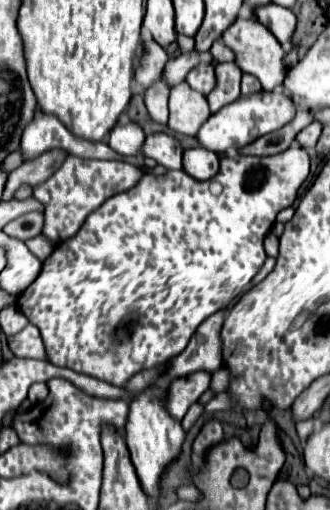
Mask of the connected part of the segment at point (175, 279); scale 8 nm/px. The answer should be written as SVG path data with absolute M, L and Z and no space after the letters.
M291 144L281 154L263 156L263 158L259 158L259 156L241 156L241 154L223 156L221 164L219 164L219 172L211 178L211 180L215 180L223 186L219 196L213 196L209 192L209 182L211 180L205 180L205 182L195 180L183 170L167 170L161 176L143 174L139 184L135 184L135 188L105 200L95 212L91 212L91 216L87 216L81 230L73 238L67 238L65 242L61 242L55 248L55 252L43 262L41 276L17 298L17 308L27 316L27 320L33 326L39 328L51 364L65 366L65 368L71 368L75 372L89 374L89 376L105 380L113 386L123 386L133 374L137 374L141 370L155 368L155 366L167 362L169 358L177 356L179 352L183 352L185 346L189 344L189 338L193 336L193 332L197 330L197 326L205 318L209 318L211 314L215 314L221 308L227 308L233 302L233 298L237 298L239 294L245 292L245 286L259 272L259 268L263 266L263 262L267 258L267 254L263 250L265 234L271 230L271 226L275 222L275 216L283 208L287 208L295 202L297 190L299 190L299 186L303 184L303 180L307 176L309 176L309 152L305 148L299 148L297 144Z

